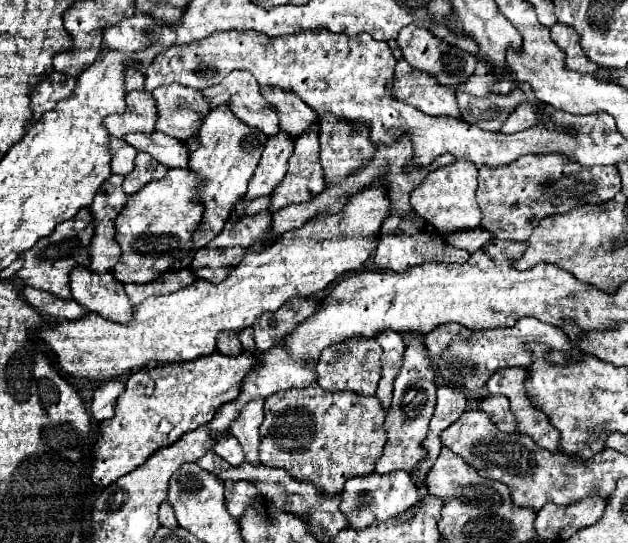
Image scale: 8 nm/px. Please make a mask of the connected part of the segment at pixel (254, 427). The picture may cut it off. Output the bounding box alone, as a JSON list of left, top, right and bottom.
[230,398,264,464]

